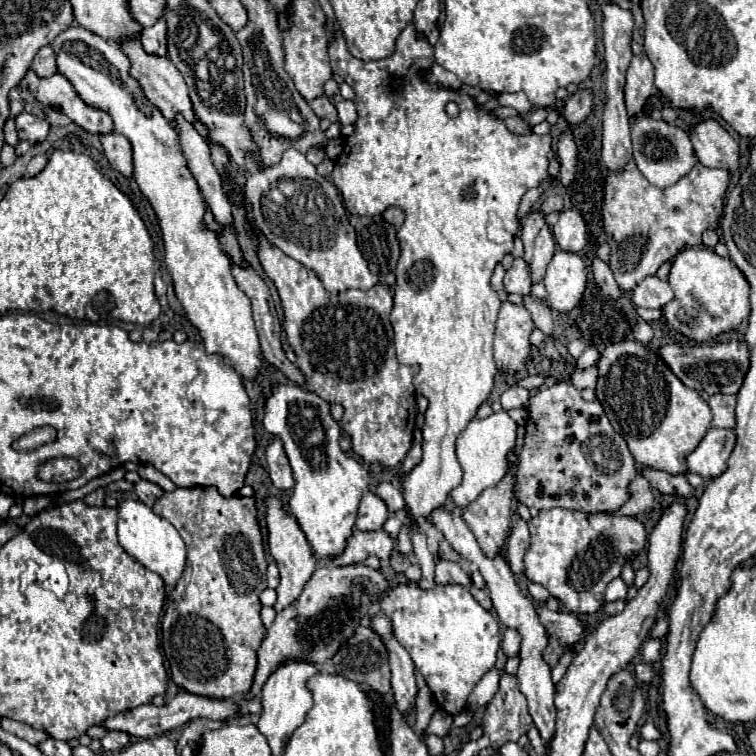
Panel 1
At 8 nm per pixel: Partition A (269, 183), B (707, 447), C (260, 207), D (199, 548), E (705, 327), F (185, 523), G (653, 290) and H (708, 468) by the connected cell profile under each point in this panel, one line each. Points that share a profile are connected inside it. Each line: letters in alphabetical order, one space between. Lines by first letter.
A C
B H
D F
E
G

